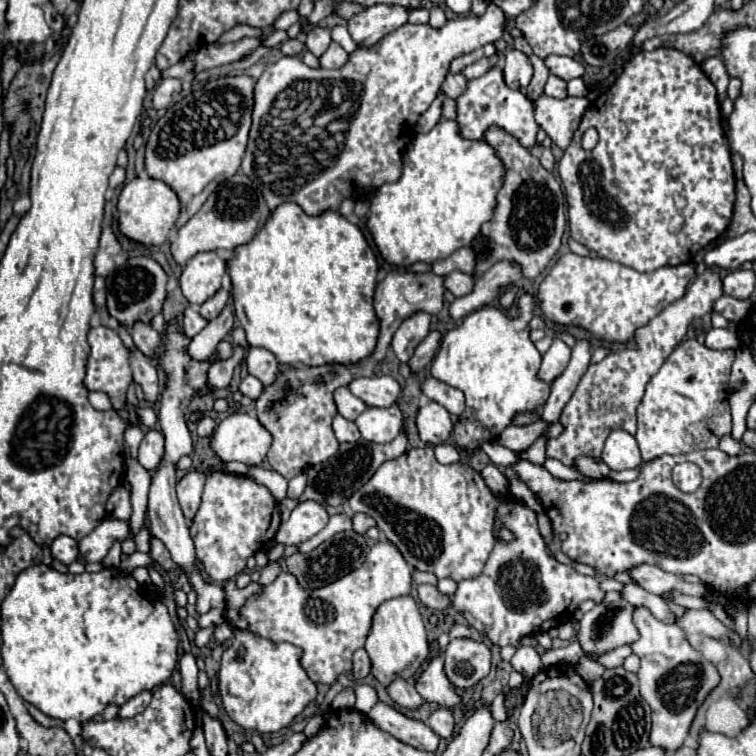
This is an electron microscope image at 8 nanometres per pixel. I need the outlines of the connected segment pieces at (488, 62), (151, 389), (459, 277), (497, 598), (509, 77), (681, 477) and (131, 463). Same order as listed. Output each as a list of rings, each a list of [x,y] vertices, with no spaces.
[[[498,56],[482,58],[482,60],[478,60],[476,64],[472,64],[470,68],[466,68],[466,70],[464,70],[464,76],[466,76],[468,80],[472,80],[472,78],[480,78],[480,76],[484,76],[492,66],[496,66],[496,62],[498,62]]]
[[[136,348],[130,352],[130,368],[134,372],[134,382],[142,386],[146,400],[154,402],[160,394],[160,386],[158,386],[158,372],[154,368],[154,364]]]
[[[452,272],[450,276],[446,276],[446,282],[444,282],[446,288],[448,288],[456,298],[462,296],[462,290],[472,292],[474,283],[474,278],[463,272]]]
[[[500,502],[494,518],[494,534],[498,530],[510,530],[514,540],[498,540],[482,574],[458,582],[458,590],[452,596],[452,606],[472,628],[484,632],[492,644],[518,646],[520,636],[548,632],[550,628],[568,622],[580,602],[594,600],[600,604],[606,596],[596,576],[578,574],[572,566],[560,564],[550,556],[550,550],[538,532],[536,514],[522,502]]]
[[[508,50],[504,56],[504,82],[508,88],[524,90],[532,78],[532,64],[524,52]]]
[[[690,462],[674,466],[674,484],[678,484],[682,492],[694,492],[694,488],[698,488],[700,482],[702,482],[702,476],[698,472],[698,466]]]
[[[128,458],[126,460],[126,478],[132,484],[132,518],[130,518],[130,526],[132,532],[136,534],[140,530],[140,526],[144,524],[144,516],[146,516],[146,498],[148,498],[148,486],[150,486],[150,476],[148,470],[142,468],[142,464],[138,464],[138,460]]]

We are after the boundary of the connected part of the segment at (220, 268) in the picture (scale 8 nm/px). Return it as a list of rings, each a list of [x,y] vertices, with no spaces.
[[[200,252],[192,256],[180,274],[182,294],[192,306],[200,306],[218,292],[226,270],[226,260],[222,260],[216,252]]]

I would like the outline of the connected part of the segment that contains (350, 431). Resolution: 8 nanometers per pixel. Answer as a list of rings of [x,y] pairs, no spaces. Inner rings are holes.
[[[340,414],[334,416],[334,422],[332,422],[332,430],[338,438],[338,442],[358,442],[360,440],[360,432],[356,428],[356,424],[352,420],[346,420],[342,418]]]

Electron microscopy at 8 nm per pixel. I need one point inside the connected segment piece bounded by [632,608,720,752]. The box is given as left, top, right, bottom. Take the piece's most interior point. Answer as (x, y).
(675, 678)

